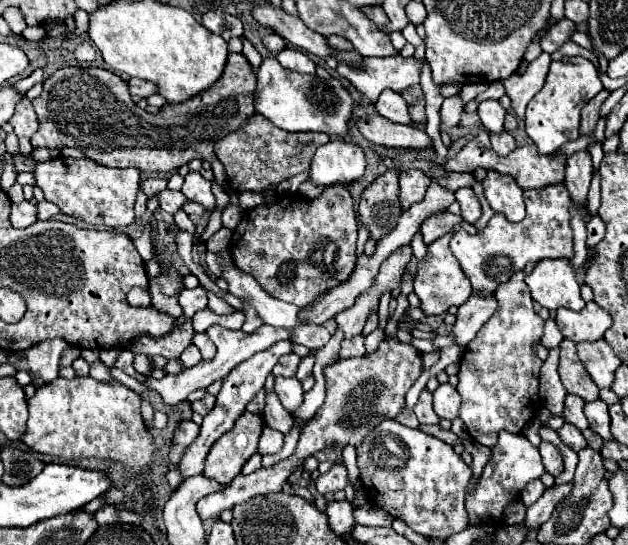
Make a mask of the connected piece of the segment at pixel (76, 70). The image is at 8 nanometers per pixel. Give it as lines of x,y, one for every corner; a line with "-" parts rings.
229,53
229,59
225,63
223,75
219,77
219,83
213,83
211,89
201,91
195,95
195,99
187,99
187,103
177,105
163,105
157,115
151,115
139,105
131,101
127,83
117,77
115,73
107,69
97,67
65,67
55,71
49,79
43,81
43,93
33,99
33,107
39,119
39,129
31,137
31,145
37,147
49,147
49,149
63,149
63,147
77,147
81,149
89,159
93,159
99,165
105,167
135,167
143,173
169,173
179,169
181,165
187,165
191,159
209,161
213,175
217,183
225,185
225,169
217,155
213,153
215,141
225,137
227,133
239,129
253,113
253,91
255,91
257,75
251,71
249,61
241,53

